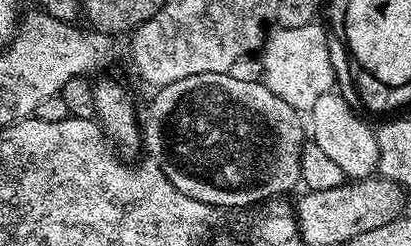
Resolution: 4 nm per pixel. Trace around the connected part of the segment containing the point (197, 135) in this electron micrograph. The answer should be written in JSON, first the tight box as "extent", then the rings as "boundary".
{"extent":[143,71,307,209],"boundary":[[[224,71],[223,73],[195,73],[195,77],[183,77],[183,81],[175,81],[166,87],[156,88],[153,100],[149,103],[149,116],[143,119],[143,147],[149,150],[148,158],[163,169],[163,173],[175,189],[187,193],[187,197],[195,197],[195,201],[203,201],[218,209],[224,207],[249,207],[252,203],[261,203],[285,197],[289,190],[301,180],[301,155],[307,142],[307,127],[302,116],[283,97],[275,97],[271,89],[265,87],[264,82],[253,79],[240,79],[237,73]]]}

